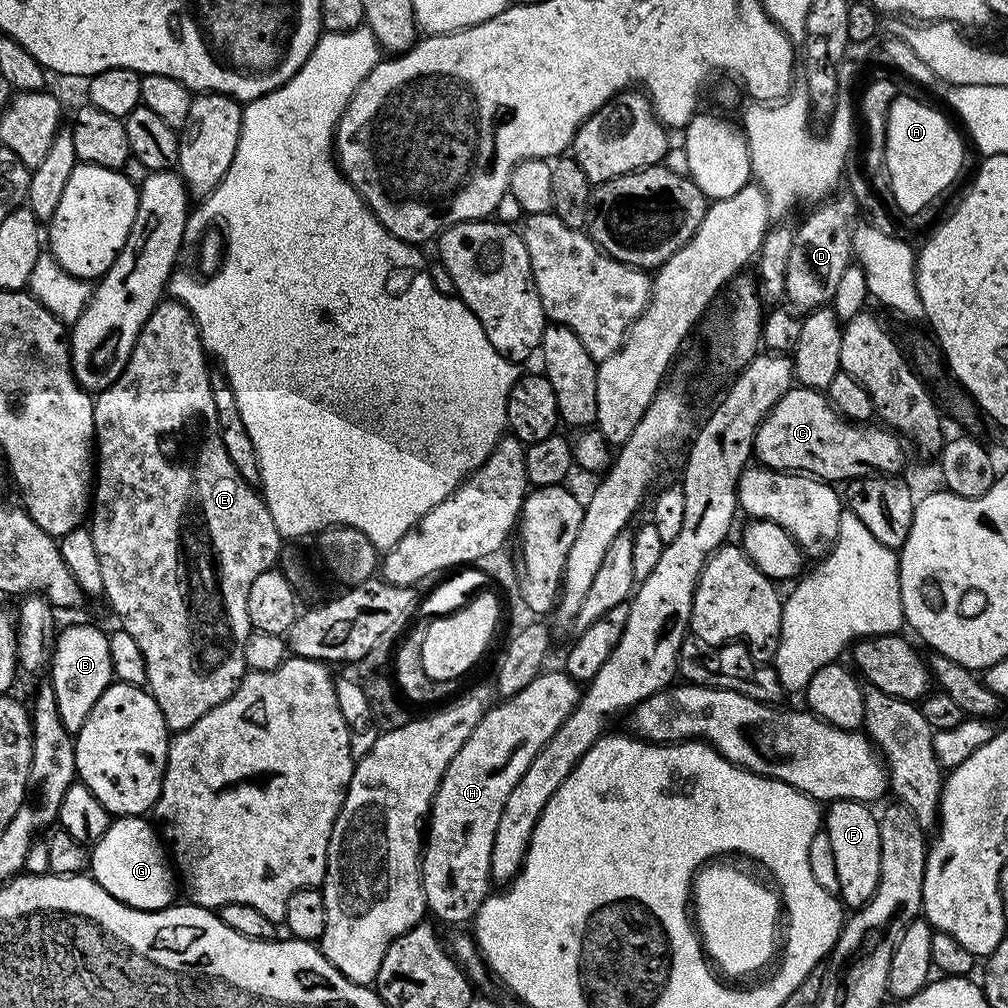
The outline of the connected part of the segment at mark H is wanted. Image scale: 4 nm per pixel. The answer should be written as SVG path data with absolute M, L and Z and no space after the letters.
M545 670L525 686L518 694L493 703L485 712L482 722L474 726L474 734L466 738L462 750L454 754L446 774L441 778L436 795L432 797L430 815L426 820L426 839L422 844L420 858L420 877L424 887L424 903L427 911L448 924L464 924L475 917L482 902L490 894L490 850L494 850L494 830L498 830L498 818L502 818L502 806L510 790L518 783L518 778L526 774L526 766L534 762L538 750L562 722L566 722L574 707L574 681L567 672Z

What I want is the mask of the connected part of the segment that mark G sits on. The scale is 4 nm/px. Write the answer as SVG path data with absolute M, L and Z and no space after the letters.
M123 816L113 819L106 834L93 845L90 852L90 874L108 894L129 908L154 912L169 907L172 897L174 872L168 863L165 845L159 833L146 822L145 817Z

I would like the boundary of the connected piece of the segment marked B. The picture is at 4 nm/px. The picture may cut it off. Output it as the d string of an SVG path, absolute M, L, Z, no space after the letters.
M72 624L69 628L61 627L50 648L50 672L51 668L50 679L54 698L58 702L58 714L62 718L62 726L66 726L68 732L75 734L80 731L82 722L90 714L90 710L94 710L94 702L98 702L98 698L102 698L102 694L114 680L108 632L105 629L95 628L92 624Z

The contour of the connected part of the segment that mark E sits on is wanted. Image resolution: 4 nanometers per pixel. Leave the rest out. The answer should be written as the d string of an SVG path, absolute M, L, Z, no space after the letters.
M165 298L146 318L122 374L118 374L118 378L110 387L95 393L92 401L96 439L94 491L90 497L90 531L102 570L102 596L103 599L108 599L113 614L120 619L119 627L126 634L130 634L134 642L138 642L138 650L142 650L146 662L147 691L151 692L158 702L162 718L172 734L194 726L194 722L198 722L202 714L226 702L226 698L230 698L232 691L239 686L246 671L244 643L249 632L253 631L248 617L250 582L254 582L258 574L269 571L275 565L272 563L279 558L282 543L280 531L278 526L274 526L274 518L270 518L270 510L263 495L253 485L247 484L242 474L238 474L238 470L234 470L234 462L230 462L230 454L226 454L226 446L222 446L222 434L218 430L218 410L214 410L214 394L210 390L208 364L210 365L210 360L204 351L196 317L179 299Z

